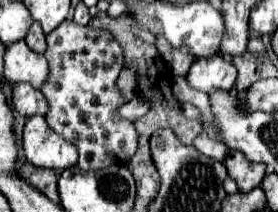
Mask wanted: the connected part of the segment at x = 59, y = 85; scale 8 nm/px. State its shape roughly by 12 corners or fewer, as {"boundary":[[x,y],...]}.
{"boundary":[[67,19],[47,35],[45,119],[77,165],[133,157],[123,51]]}

